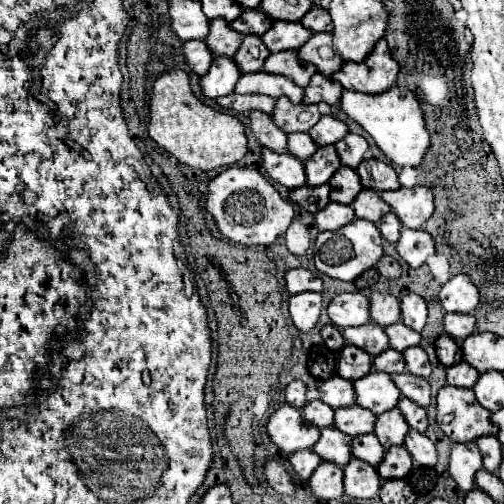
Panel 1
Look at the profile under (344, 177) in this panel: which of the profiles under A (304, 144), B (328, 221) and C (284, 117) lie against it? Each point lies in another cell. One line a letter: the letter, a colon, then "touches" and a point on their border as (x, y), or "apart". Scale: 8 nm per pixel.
A: apart
B: touches (340, 202)
C: apart

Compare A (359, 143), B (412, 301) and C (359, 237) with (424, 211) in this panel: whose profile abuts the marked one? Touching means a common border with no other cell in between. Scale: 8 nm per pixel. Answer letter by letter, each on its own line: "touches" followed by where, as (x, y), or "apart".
A: apart
B: apart
C: apart

